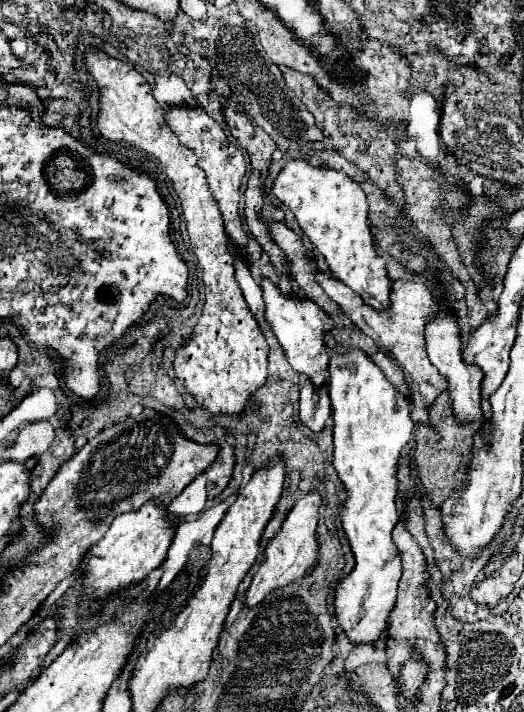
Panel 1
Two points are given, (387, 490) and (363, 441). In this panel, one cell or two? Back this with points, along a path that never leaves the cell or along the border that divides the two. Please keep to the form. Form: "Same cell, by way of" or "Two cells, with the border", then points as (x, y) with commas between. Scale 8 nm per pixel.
Same cell, by way of (372, 463)

